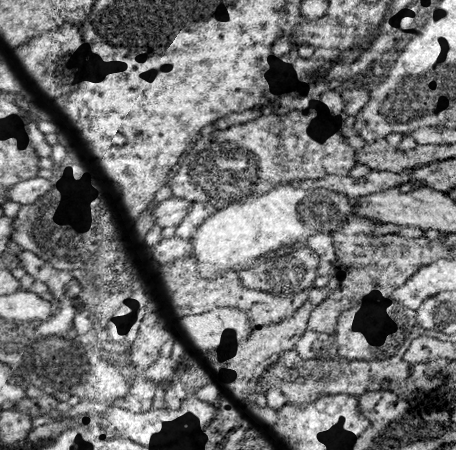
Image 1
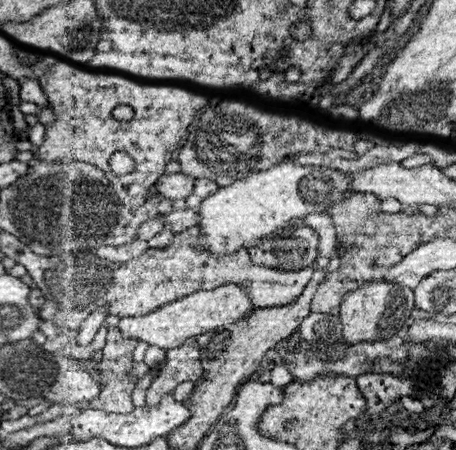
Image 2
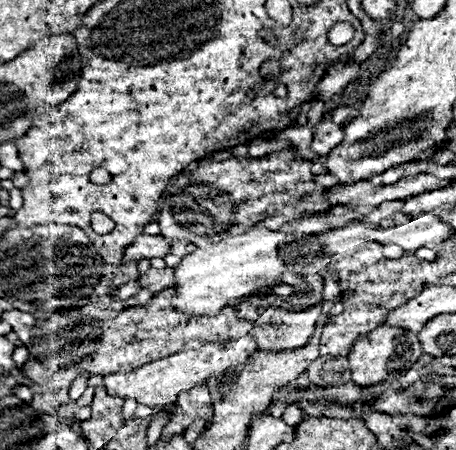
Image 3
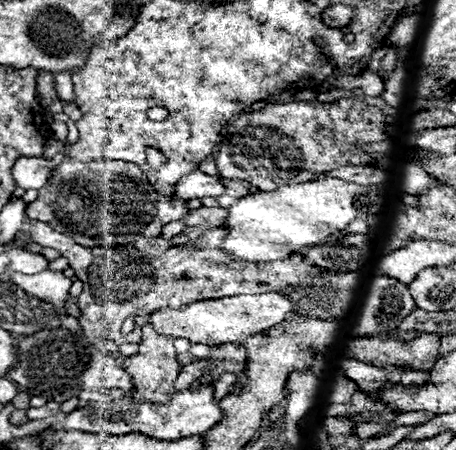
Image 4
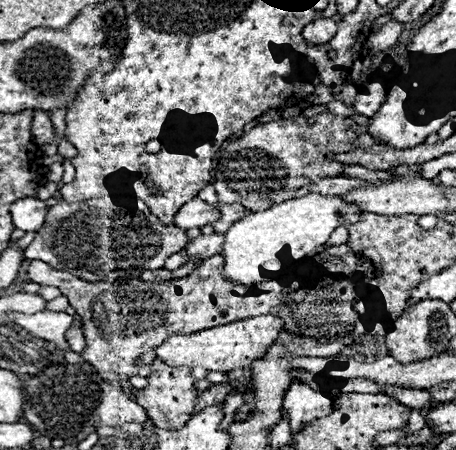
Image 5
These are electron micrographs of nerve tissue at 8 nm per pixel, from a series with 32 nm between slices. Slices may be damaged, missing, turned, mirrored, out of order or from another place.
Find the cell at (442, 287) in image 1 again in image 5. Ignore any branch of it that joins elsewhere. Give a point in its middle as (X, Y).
(446, 285)

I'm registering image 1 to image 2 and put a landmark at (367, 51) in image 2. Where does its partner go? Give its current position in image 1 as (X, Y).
(375, 37)

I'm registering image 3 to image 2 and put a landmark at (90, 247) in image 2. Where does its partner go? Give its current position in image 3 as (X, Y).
(74, 306)

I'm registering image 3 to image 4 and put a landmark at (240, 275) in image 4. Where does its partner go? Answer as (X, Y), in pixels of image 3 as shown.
(182, 333)

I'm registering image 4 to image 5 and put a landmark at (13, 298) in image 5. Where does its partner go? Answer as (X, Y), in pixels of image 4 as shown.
(11, 255)

